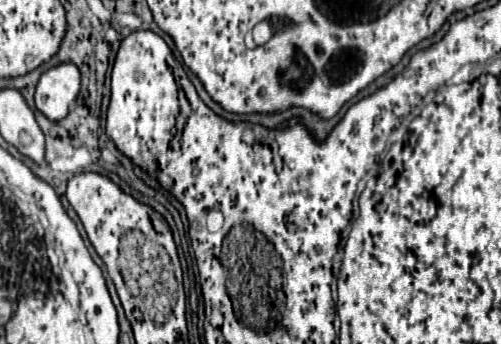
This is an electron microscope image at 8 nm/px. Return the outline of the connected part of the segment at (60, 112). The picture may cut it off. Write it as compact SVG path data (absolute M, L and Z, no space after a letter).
M59 64L47 70L35 90L35 106L49 120L59 122L69 114L69 106L79 96L79 68L75 64Z

